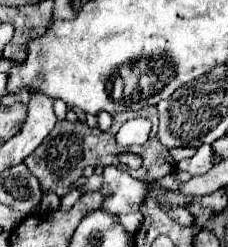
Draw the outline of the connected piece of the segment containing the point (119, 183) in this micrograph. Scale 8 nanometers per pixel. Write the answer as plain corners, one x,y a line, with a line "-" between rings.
104,167
102,173
102,211
120,215
120,213
138,213
138,205
146,195
144,181
132,179
126,171
118,167

